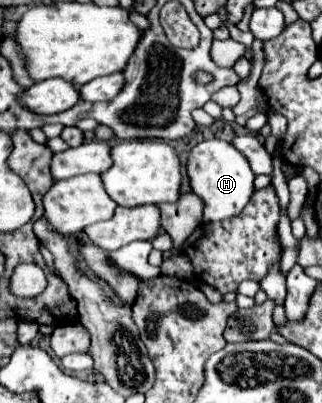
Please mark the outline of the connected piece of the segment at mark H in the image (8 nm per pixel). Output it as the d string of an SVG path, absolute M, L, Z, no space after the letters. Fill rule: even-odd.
M222 139L200 141L192 147L186 163L186 173L190 179L192 191L204 201L204 223L214 223L222 219L232 219L242 213L242 207L248 205L254 193L254 173L248 165L248 159Z

